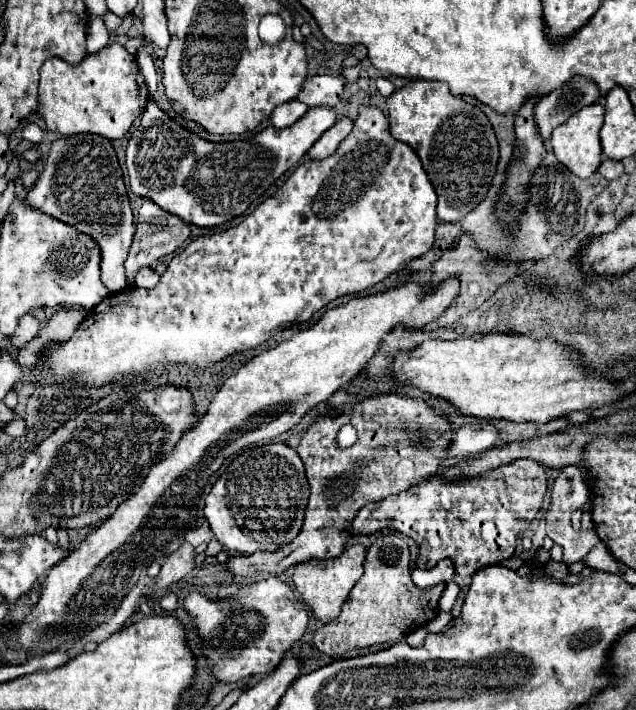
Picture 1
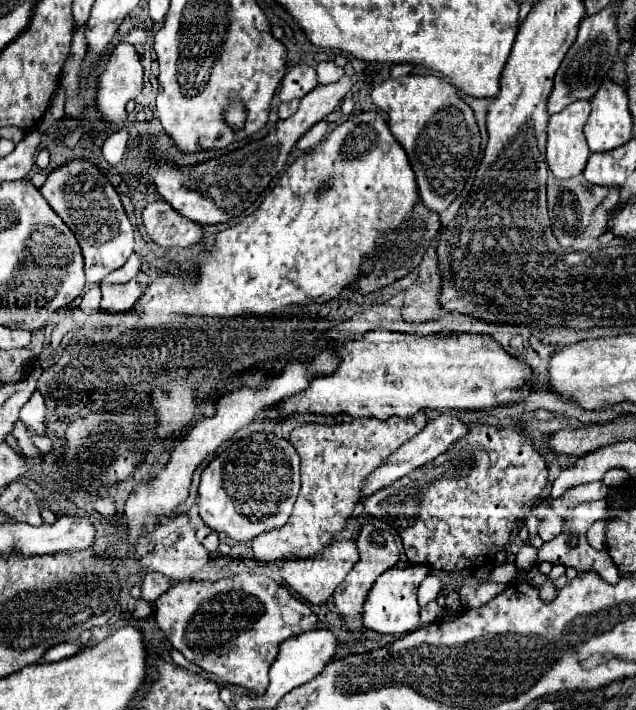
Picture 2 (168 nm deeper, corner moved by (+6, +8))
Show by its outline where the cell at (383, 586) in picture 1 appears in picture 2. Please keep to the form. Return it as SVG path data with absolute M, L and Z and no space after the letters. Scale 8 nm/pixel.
M364 522L364 526L358 532L356 544L358 544L360 560L356 562L356 566L350 570L350 574L342 580L342 584L336 588L336 592L332 596L340 616L348 622L348 630L352 630L352 632L362 628L362 622L360 622L360 618L362 618L362 604L364 604L364 598L366 598L368 590L372 588L374 580L378 578L378 574L386 572L388 568L392 568L398 562L398 548L394 544L394 536L388 530L376 528L372 522Z

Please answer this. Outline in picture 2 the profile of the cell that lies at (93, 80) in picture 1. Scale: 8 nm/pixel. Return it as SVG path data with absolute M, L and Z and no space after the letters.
M122 42L116 48L112 48L112 54L108 54L108 58L104 62L102 78L98 82L98 110L102 112L106 122L116 124L116 126L126 122L126 118L128 118L126 104L140 94L142 82L144 82L142 80L142 64L140 64L140 54L136 52L136 48L128 42Z

